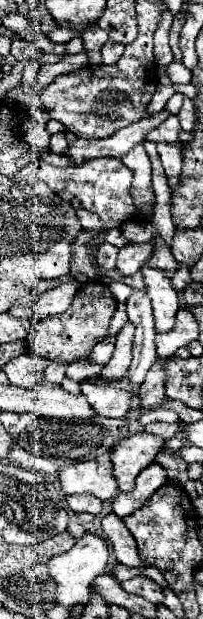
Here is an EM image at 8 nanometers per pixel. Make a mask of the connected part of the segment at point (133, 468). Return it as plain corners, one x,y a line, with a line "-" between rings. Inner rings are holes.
130,433
120,439
110,451
114,477
120,491
132,491
136,475
148,467
160,451
164,439
152,433

